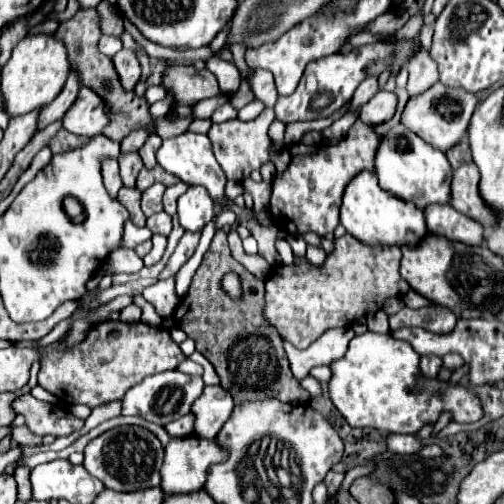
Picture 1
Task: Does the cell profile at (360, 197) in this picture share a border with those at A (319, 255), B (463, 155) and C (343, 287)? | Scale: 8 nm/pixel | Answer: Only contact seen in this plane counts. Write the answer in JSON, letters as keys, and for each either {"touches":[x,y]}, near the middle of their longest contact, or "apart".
{"A":"apart","B":"apart","C":{"touches":[370,245]}}

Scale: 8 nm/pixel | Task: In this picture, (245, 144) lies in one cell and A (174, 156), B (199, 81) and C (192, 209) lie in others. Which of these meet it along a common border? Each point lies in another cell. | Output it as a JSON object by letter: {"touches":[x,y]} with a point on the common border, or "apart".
{"A":{"touches":[215,157]},"B":"apart","C":"apart"}

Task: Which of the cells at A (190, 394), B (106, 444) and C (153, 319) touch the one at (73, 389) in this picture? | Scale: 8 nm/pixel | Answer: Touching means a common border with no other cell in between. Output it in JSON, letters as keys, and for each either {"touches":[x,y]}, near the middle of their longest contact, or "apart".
{"A":{"touches":[145,378]},"B":"apart","C":{"touches":[150,325]}}

